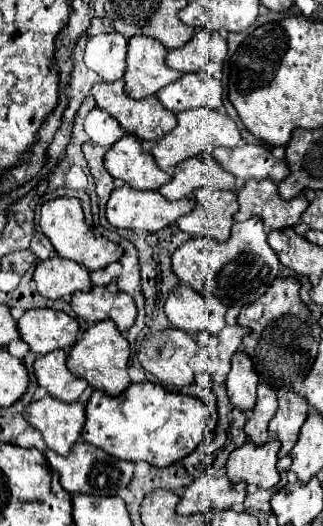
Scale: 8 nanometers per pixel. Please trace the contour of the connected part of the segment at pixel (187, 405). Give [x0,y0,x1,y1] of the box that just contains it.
[83,382,207,468]

